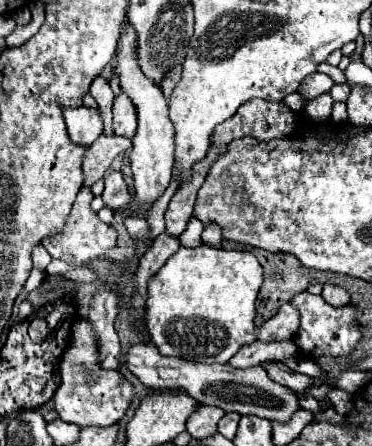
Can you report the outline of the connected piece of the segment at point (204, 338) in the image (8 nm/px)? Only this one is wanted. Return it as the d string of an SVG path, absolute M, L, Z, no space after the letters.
M181 247L151 279L145 313L151 341L167 357L227 363L243 345L257 339L255 299L261 283L263 269L249 251Z

